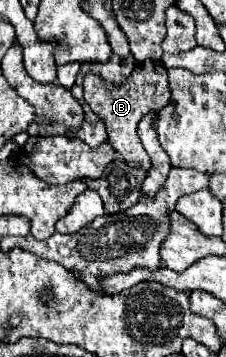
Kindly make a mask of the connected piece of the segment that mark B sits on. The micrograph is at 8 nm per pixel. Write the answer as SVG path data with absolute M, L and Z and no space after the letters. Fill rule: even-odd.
M142 61L120 85L114 85L96 73L88 73L84 77L84 99L90 105L90 109L106 123L108 143L122 157L122 161L126 161L126 165L130 167L142 167L144 171L148 171L150 159L138 139L136 127L146 113L158 111L170 101L170 83L166 67L160 61Z

